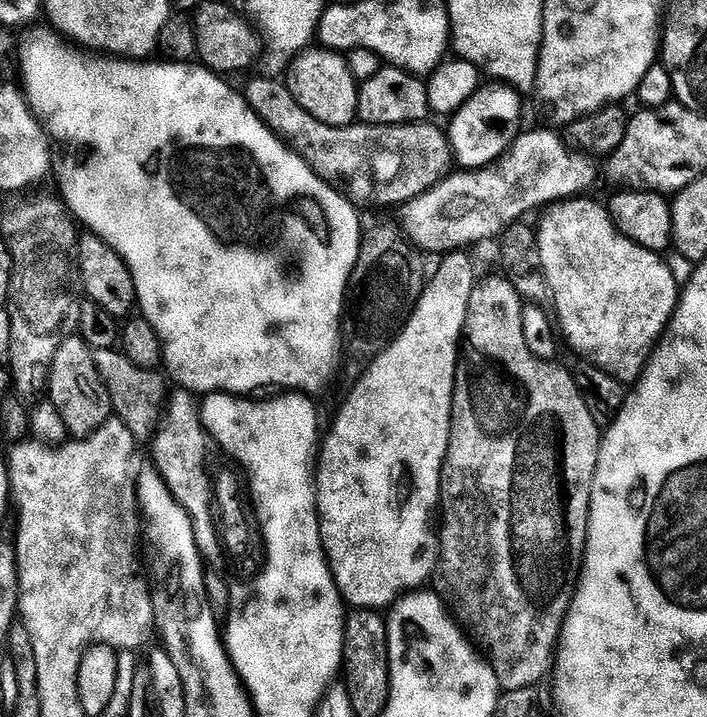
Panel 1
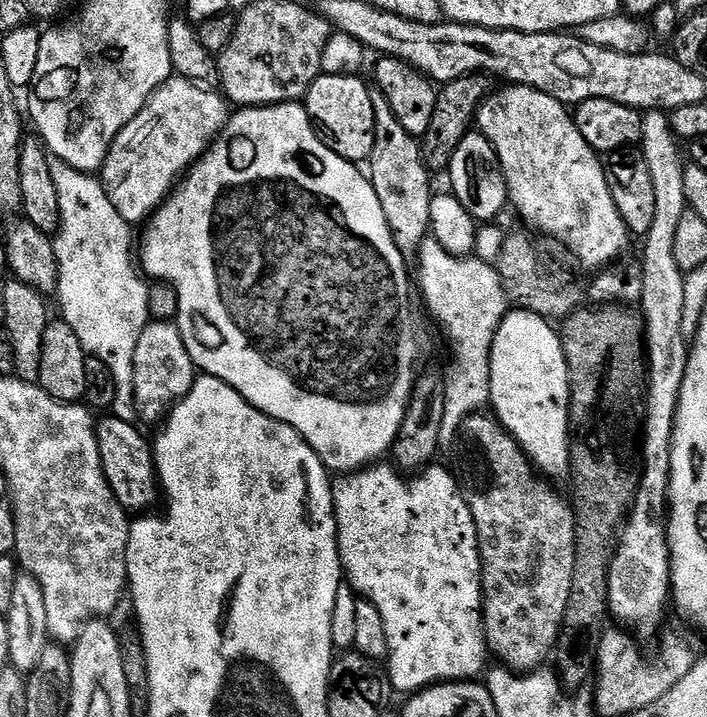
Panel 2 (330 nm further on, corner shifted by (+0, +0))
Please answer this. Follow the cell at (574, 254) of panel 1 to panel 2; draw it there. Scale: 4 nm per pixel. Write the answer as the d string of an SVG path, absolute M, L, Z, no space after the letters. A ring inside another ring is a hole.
M504 86L495 96L489 95L476 110L475 127L494 146L504 171L511 207L532 228L544 236L561 240L584 268L603 270L628 252L630 233L622 222L610 194L604 173L605 161L588 145L578 130L573 113L550 94L525 86Z

